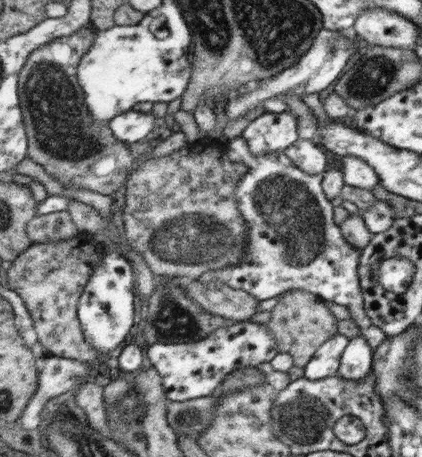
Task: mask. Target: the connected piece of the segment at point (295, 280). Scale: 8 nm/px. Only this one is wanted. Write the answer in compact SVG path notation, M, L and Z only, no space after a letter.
M243 137L229 141L228 156L233 162L243 162L247 167L246 173L235 185L235 198L237 198L238 209L249 226L247 229L249 253L245 261L241 261L239 265L227 267L225 271L209 271L197 280L229 284L233 288L250 292L259 302L279 296L290 289L305 290L323 296L327 301L345 305L351 319L359 326L361 335L368 341L369 347L373 350L377 348L385 340L386 335L366 314L361 275L358 273L362 250L353 247L342 234L341 227L333 221L333 205L323 195L321 177L311 177L311 174L295 166L284 151L254 155Z

